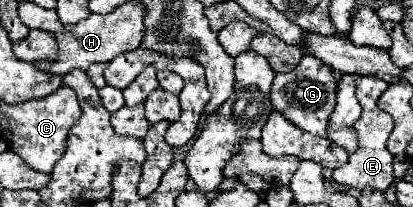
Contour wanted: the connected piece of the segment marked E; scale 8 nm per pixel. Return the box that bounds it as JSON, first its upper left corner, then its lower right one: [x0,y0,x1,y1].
[333,75,395,191]

